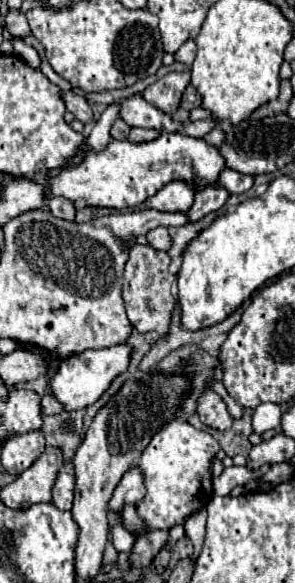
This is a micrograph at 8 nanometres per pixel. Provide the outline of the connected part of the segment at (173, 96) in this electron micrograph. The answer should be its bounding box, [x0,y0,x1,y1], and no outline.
[142,71,190,115]

